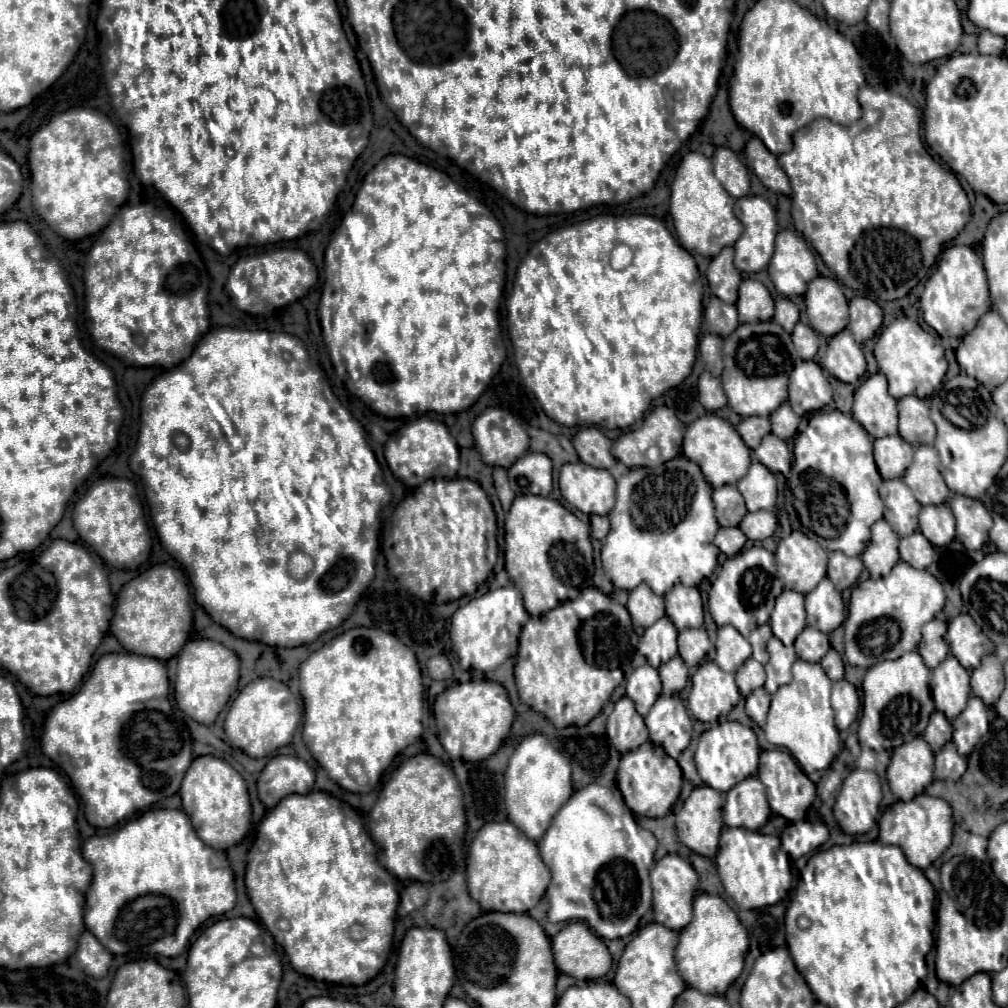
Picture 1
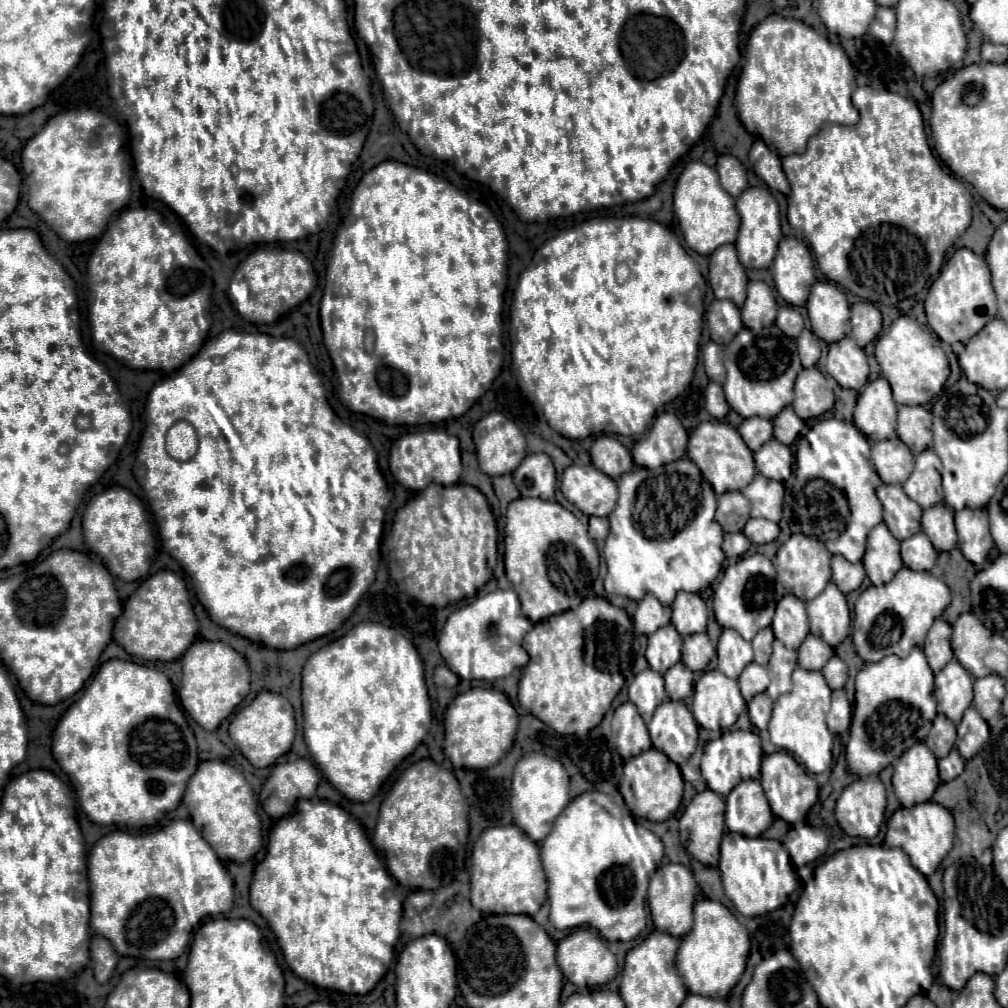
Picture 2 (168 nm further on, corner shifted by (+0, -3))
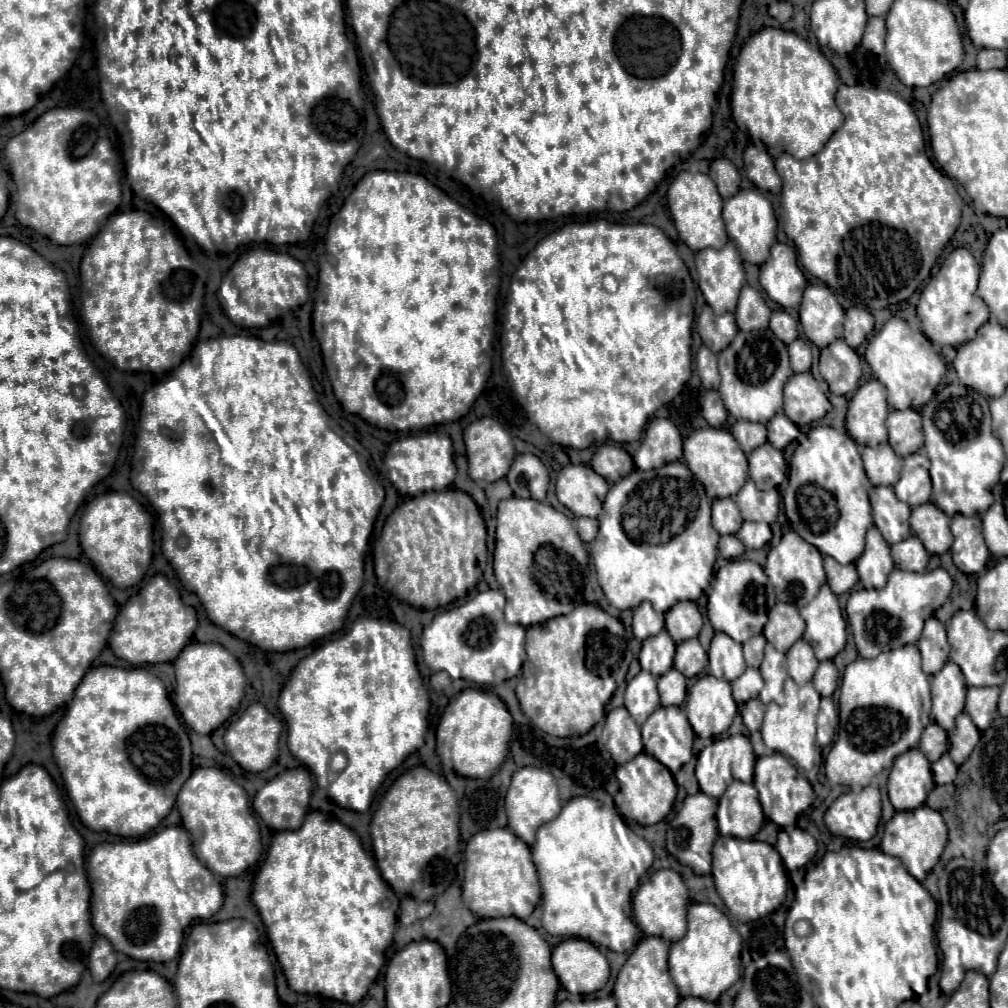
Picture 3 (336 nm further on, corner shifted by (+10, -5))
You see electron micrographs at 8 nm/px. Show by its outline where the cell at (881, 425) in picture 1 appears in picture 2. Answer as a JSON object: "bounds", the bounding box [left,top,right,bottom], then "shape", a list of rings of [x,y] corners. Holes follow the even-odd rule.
{"bounds":[854,378,896,440],"shape":[[[886,378],[868,382],[860,394],[854,412],[856,428],[868,436],[868,440],[888,440],[896,430],[896,402]]]}

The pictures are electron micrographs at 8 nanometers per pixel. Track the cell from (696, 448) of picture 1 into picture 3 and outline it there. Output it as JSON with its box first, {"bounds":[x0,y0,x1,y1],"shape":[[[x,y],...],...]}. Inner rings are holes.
{"bounds":[684,428,748,498],"shape":[[[700,428],[684,440],[684,460],[692,474],[704,484],[708,498],[736,496],[748,478],[748,462],[738,442],[722,428]]]}

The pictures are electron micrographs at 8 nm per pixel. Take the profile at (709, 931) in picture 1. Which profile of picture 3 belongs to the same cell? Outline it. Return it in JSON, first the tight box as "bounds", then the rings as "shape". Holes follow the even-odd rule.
{"bounds":[670,904,740,1002],"shape":[[[690,904],[688,932],[670,946],[670,974],[680,996],[696,996],[716,1002],[740,978],[740,934],[732,928],[726,914],[712,904]]]}

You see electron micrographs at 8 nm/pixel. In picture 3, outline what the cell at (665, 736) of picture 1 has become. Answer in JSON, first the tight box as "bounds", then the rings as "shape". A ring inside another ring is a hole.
{"bounds":[642,706,694,772],"shape":[[[660,706],[642,726],[644,752],[676,772],[692,758],[694,730],[678,706]]]}

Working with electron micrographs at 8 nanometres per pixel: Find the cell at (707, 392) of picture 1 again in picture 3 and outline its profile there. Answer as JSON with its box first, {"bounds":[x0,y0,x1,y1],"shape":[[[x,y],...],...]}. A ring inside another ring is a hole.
{"bounds":[702,390,728,428],"shape":[[[706,390],[702,400],[702,416],[712,428],[720,428],[726,420],[728,412],[724,410],[724,404],[720,402],[720,394],[716,390]]]}

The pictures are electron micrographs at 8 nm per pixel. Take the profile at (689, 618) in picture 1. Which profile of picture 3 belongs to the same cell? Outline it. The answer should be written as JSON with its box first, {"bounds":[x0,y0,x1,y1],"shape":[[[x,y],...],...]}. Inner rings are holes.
{"bounds":[666,602,702,644],"shape":[[[678,602],[666,612],[666,630],[678,644],[698,636],[702,628],[702,614],[694,602]]]}

